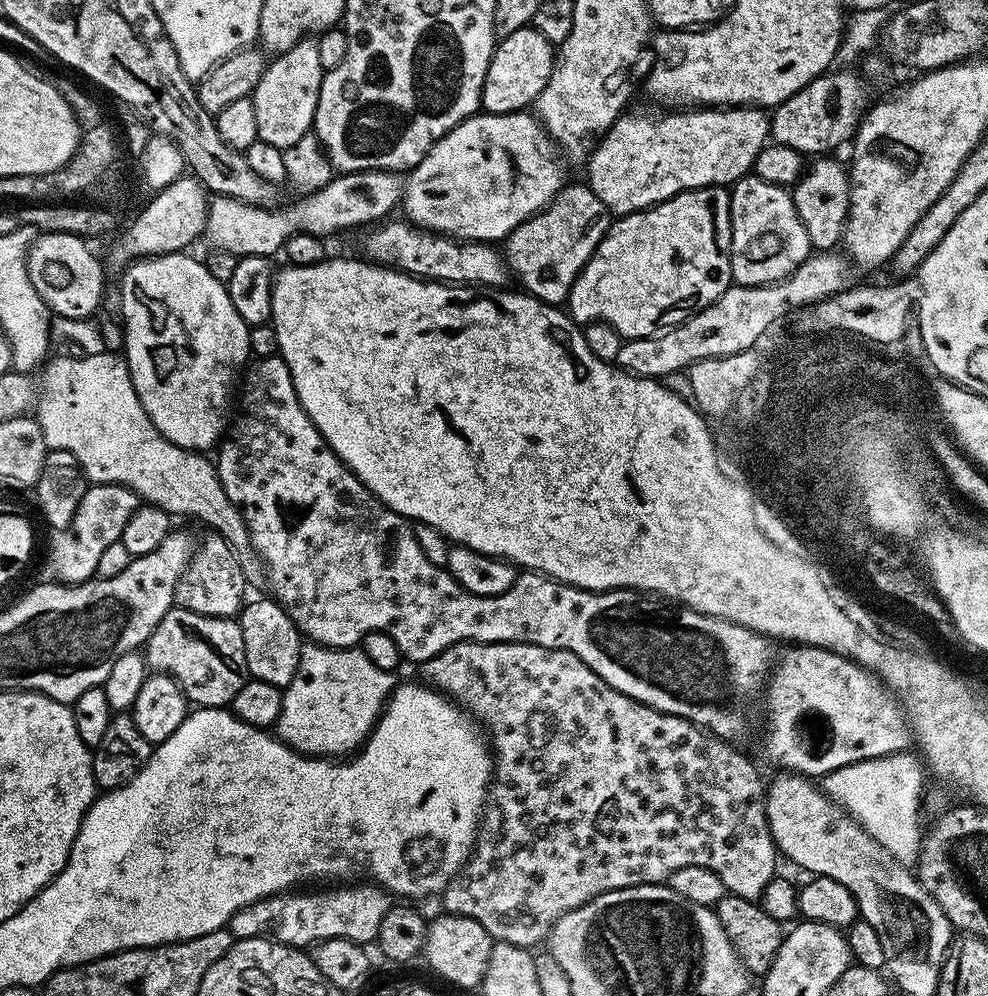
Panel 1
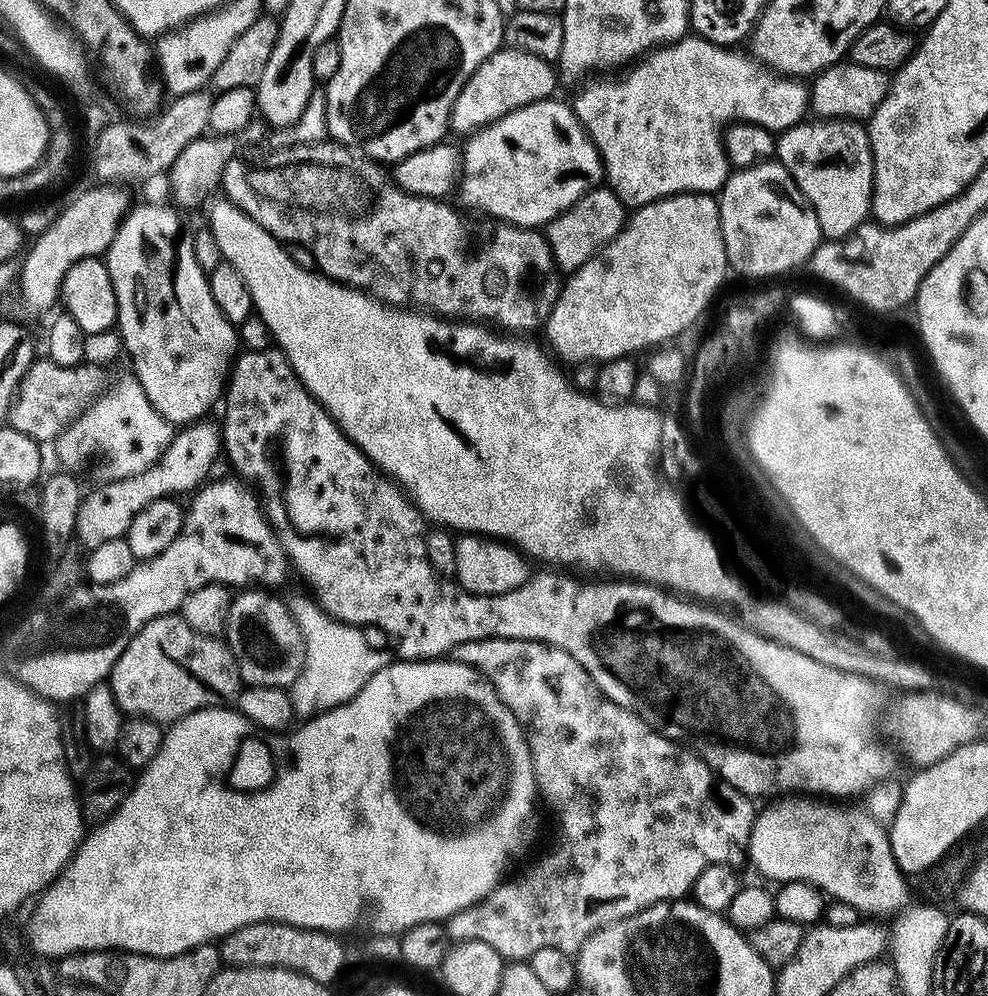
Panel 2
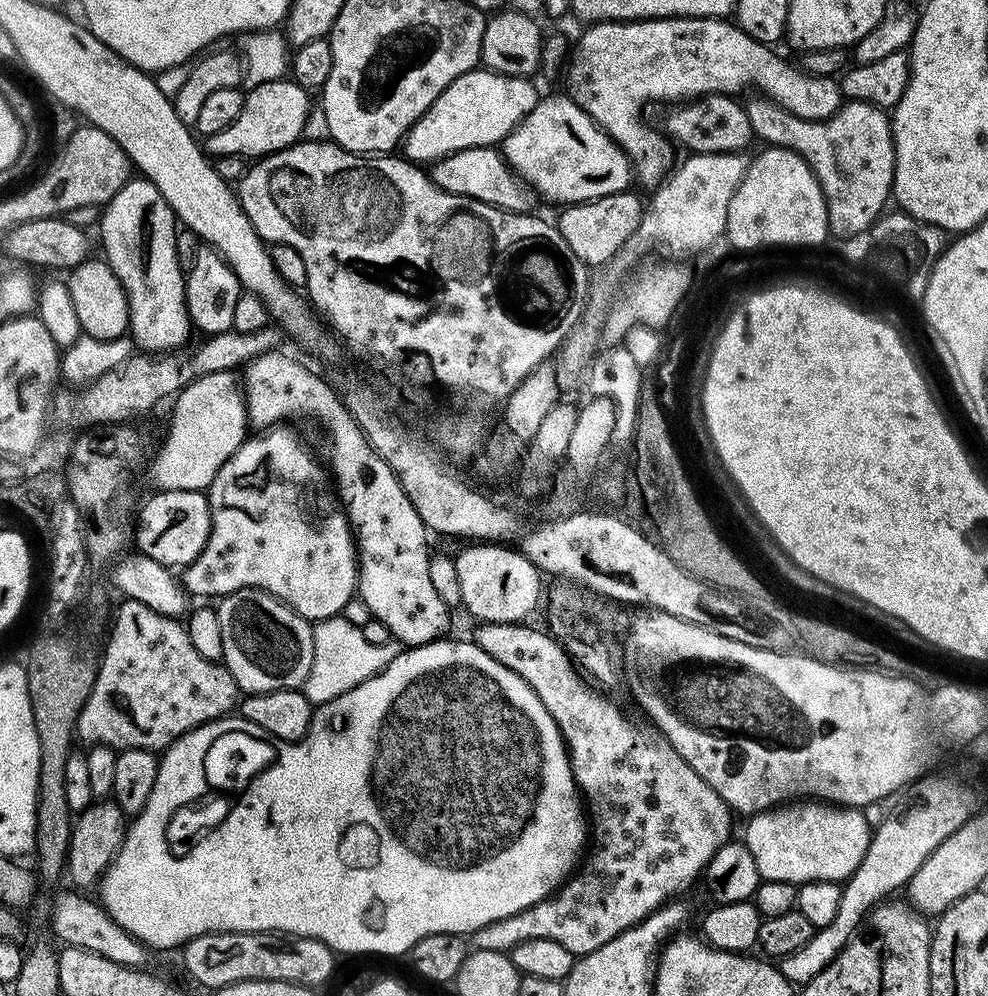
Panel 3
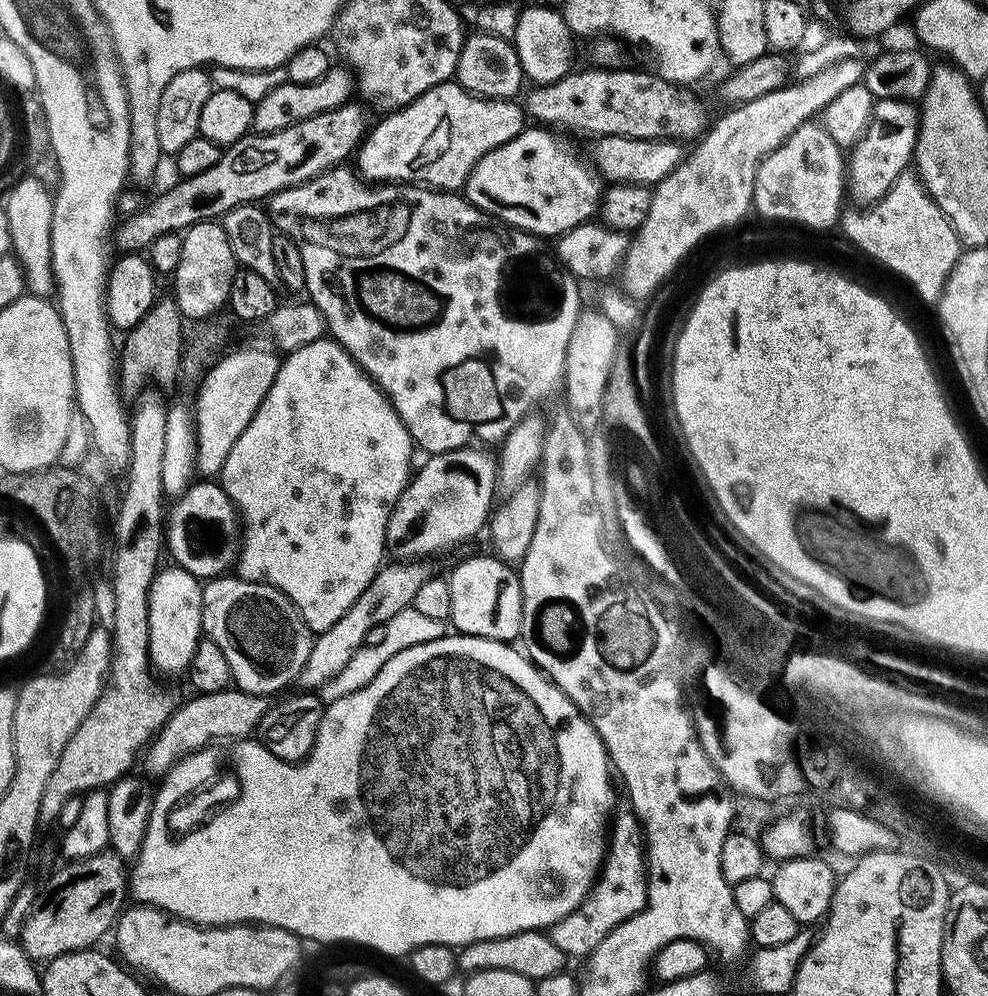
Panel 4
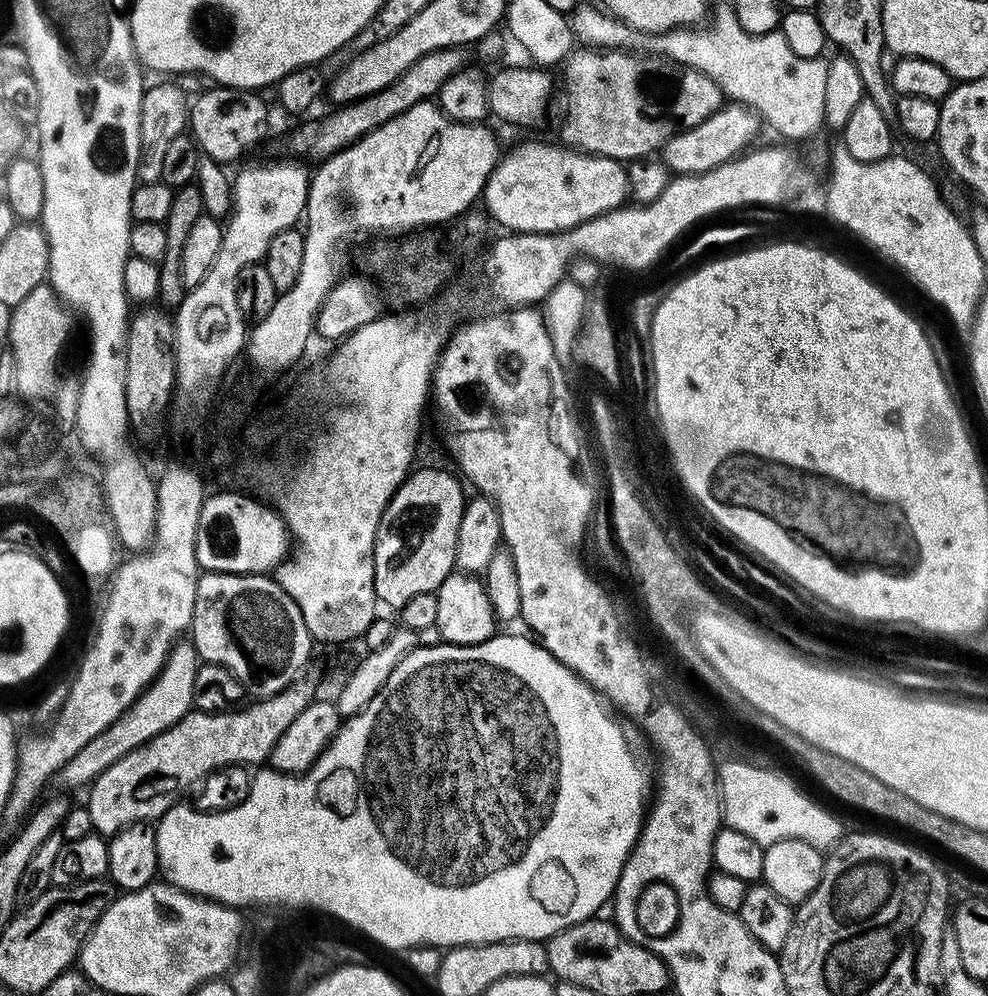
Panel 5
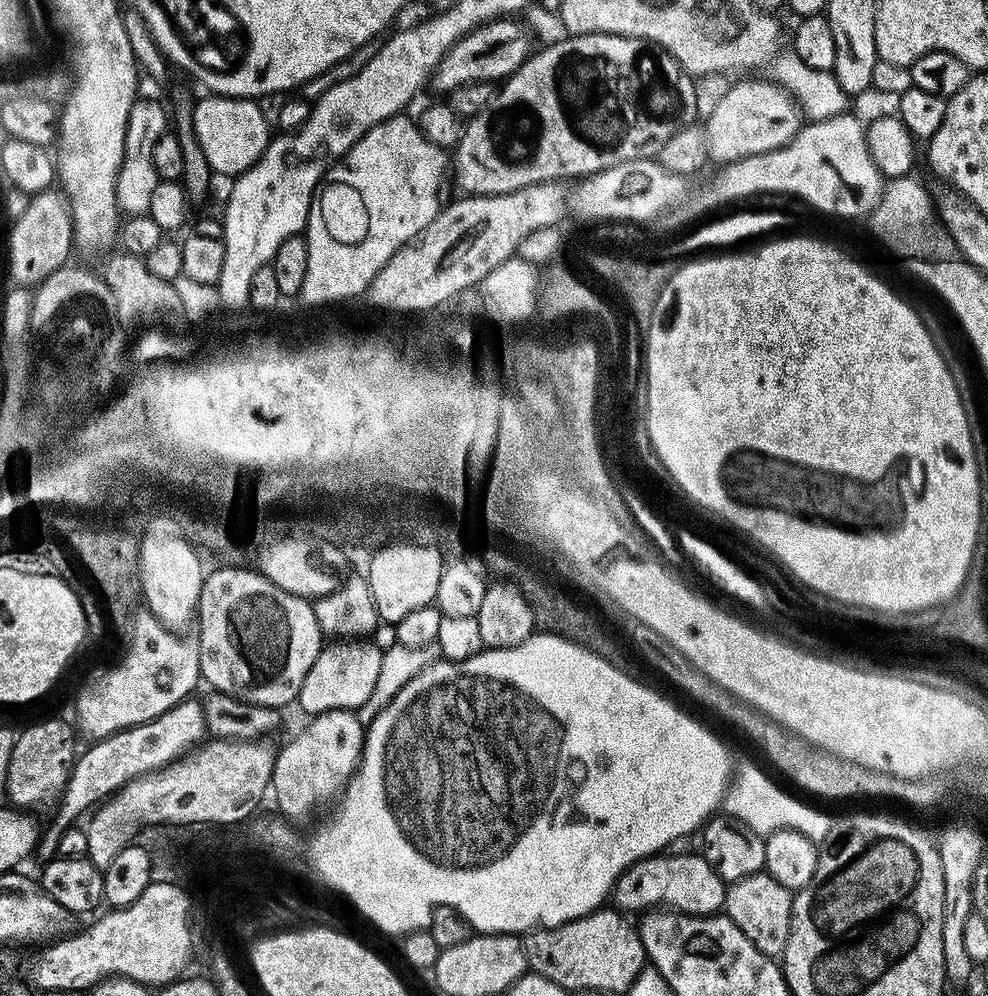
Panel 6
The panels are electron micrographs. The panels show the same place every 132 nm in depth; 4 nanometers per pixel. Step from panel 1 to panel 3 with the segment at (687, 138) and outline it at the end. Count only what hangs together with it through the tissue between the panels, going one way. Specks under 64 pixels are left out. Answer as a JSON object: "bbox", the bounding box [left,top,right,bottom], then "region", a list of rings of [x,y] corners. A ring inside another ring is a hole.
{"bbox":[566,18,842,190],"region":[[[669,18],[667,20],[606,20],[603,22],[593,23],[580,37],[577,38],[576,44],[571,45],[570,55],[566,60],[566,71],[568,70],[568,88],[566,94],[579,108],[586,110],[586,114],[590,114],[590,118],[598,127],[611,138],[615,144],[622,149],[628,156],[628,160],[632,164],[632,171],[637,181],[648,187],[648,190],[655,190],[663,183],[670,172],[673,171],[674,161],[672,162],[672,148],[674,149],[673,141],[669,140],[667,136],[656,132],[652,128],[647,128],[644,125],[644,120],[640,117],[640,111],[643,110],[647,104],[652,104],[655,100],[672,100],[668,102],[691,102],[702,96],[718,96],[721,94],[740,94],[743,88],[748,88],[753,84],[757,88],[757,93],[763,94],[767,99],[772,100],[780,107],[786,109],[790,114],[794,114],[803,120],[829,120],[831,116],[839,111],[842,103],[842,93],[840,85],[833,77],[812,76],[810,73],[802,70],[801,67],[795,68],[787,64],[782,57],[776,53],[767,44],[760,44],[754,38],[750,38],[746,33],[740,29],[735,23],[729,22],[724,18]]]}

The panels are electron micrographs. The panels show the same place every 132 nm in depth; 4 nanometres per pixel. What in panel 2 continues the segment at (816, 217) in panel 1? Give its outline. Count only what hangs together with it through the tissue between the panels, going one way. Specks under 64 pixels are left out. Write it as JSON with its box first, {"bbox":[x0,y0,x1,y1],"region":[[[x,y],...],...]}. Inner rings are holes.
{"bbox":[774,119,874,240],"region":[[[805,119],[776,136],[774,156],[790,170],[796,188],[814,210],[821,237],[840,240],[869,219],[874,162],[868,130],[861,121]]]}

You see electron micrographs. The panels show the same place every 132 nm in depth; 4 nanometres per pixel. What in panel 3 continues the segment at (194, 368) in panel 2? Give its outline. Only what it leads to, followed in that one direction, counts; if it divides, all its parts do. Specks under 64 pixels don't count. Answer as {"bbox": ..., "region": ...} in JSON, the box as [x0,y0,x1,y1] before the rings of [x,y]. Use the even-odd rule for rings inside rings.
{"bbox":[100,178,194,353],"region":[[[132,178],[114,194],[114,198],[103,205],[104,217],[100,220],[100,240],[104,243],[103,255],[128,295],[128,326],[133,341],[145,353],[171,353],[185,347],[194,325],[188,310],[188,295],[184,292],[185,269],[176,253],[178,221],[172,207],[162,198],[158,186],[146,178]]]}

